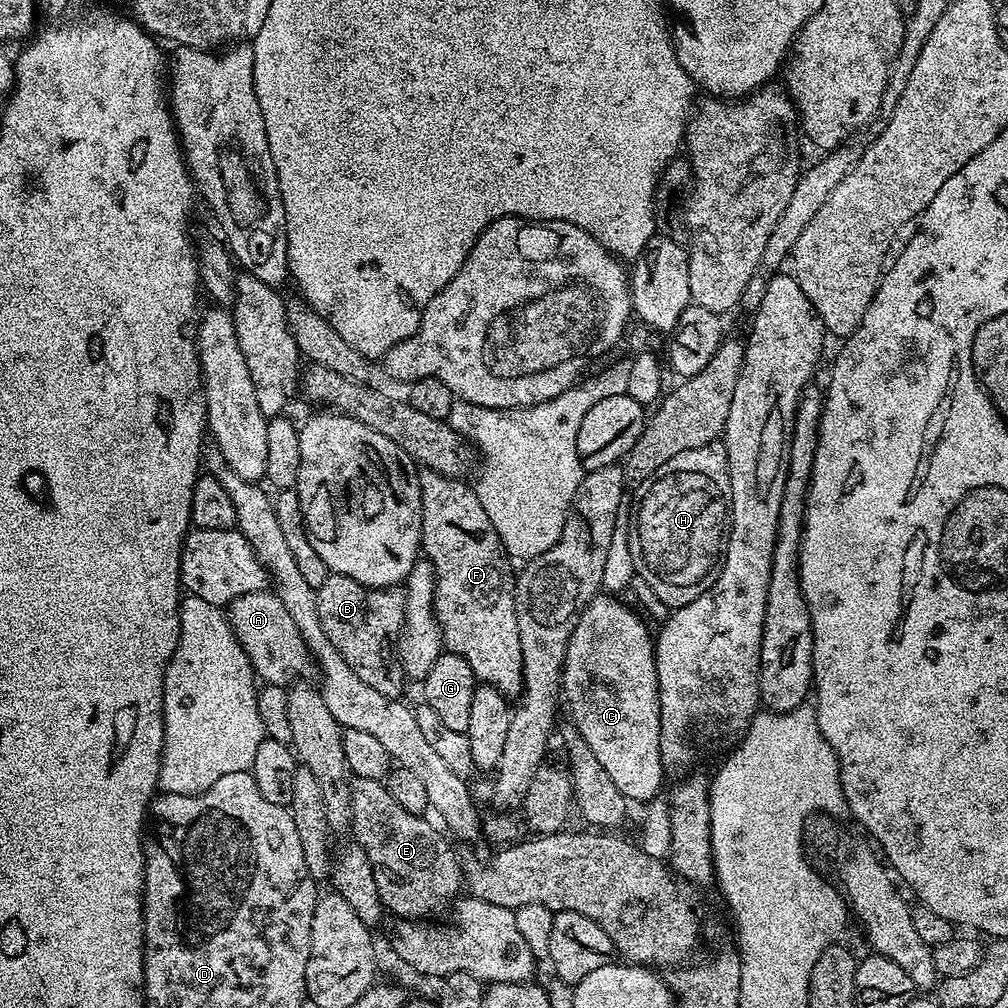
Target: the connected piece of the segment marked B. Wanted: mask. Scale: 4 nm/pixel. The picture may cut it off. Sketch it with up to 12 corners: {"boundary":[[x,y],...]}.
{"boundary":[[330,574],[318,618],[346,666],[387,689],[403,591]]}

